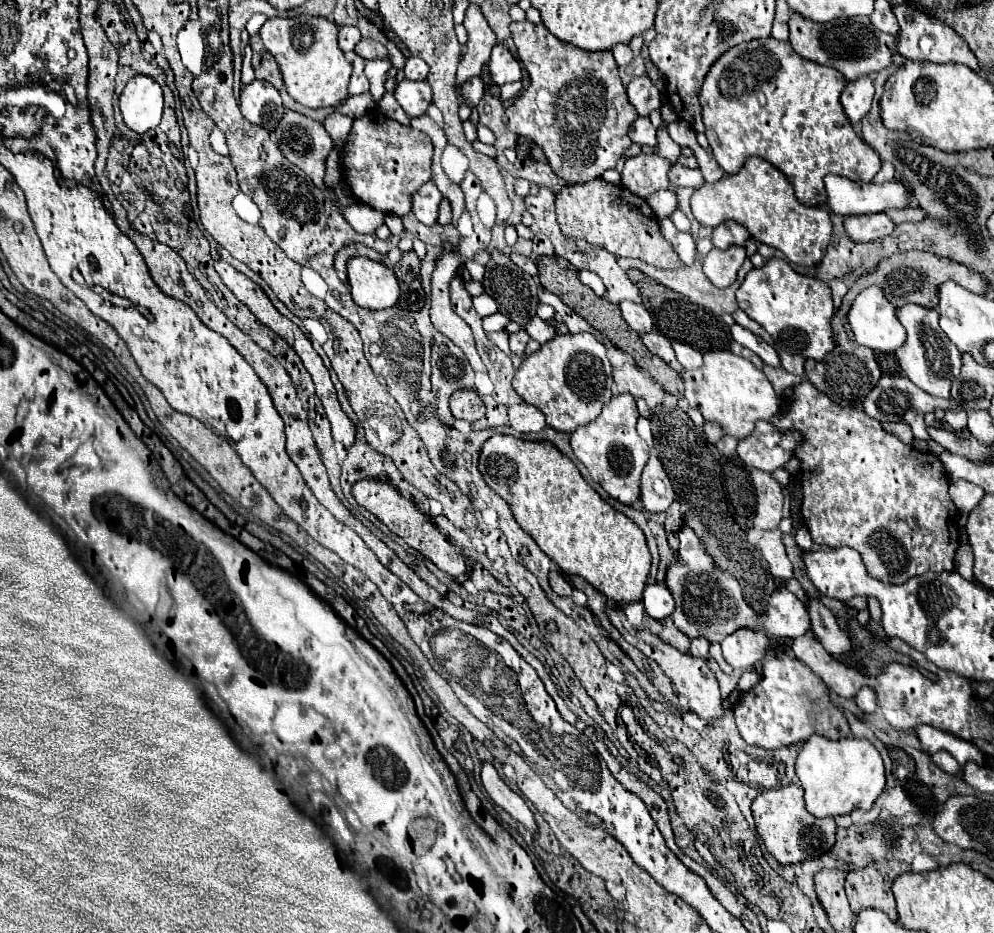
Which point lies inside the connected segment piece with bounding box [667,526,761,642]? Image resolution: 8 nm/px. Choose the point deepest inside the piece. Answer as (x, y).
(708, 603)

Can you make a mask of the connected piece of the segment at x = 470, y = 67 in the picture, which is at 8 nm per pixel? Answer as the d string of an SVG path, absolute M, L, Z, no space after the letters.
M469 4L463 24L469 32L469 42L467 42L467 50L463 54L465 60L461 60L459 70L457 70L455 88L459 88L459 90L469 78L481 74L481 68L483 68L483 64L489 62L489 54L497 42L495 32L487 24L487 20L477 4Z

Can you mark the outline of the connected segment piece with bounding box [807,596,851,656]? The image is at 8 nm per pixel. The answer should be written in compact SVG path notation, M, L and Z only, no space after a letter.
M807 596L807 612L811 616L813 632L827 652L841 656L851 650L849 636L837 626L837 618L821 600Z

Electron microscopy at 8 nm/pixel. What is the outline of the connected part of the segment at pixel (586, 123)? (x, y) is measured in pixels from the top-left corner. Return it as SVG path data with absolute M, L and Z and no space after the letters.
M527 20L513 22L511 34L521 62L531 76L531 86L511 106L507 106L505 126L517 136L533 140L547 156L547 164L551 166L551 170L561 180L565 180L567 186L585 184L601 176L605 170L615 168L621 154L631 146L631 138L627 136L627 132L633 124L633 118L637 118L637 112L633 110L633 106L629 106L613 54L589 52L573 44L565 44L563 40L555 38L543 24L531 24Z

